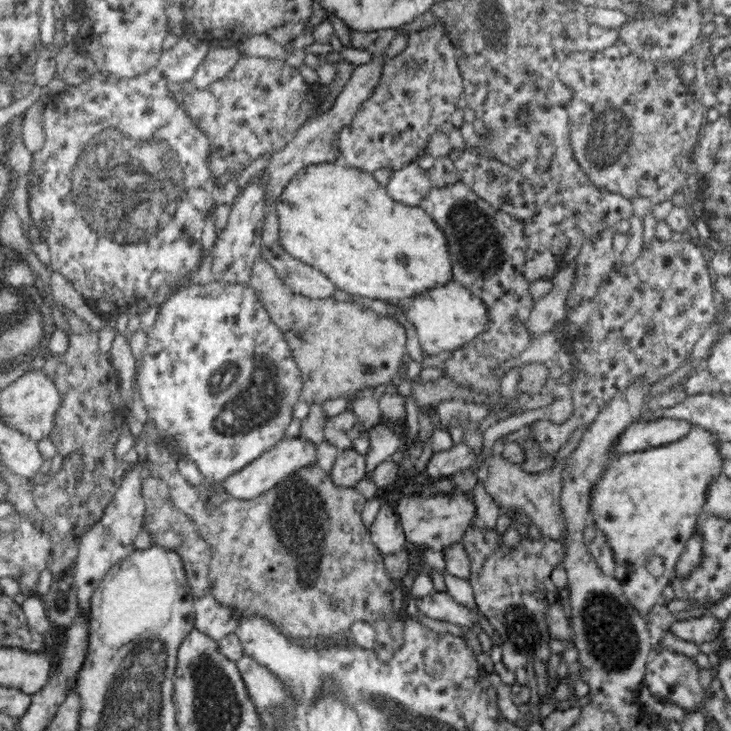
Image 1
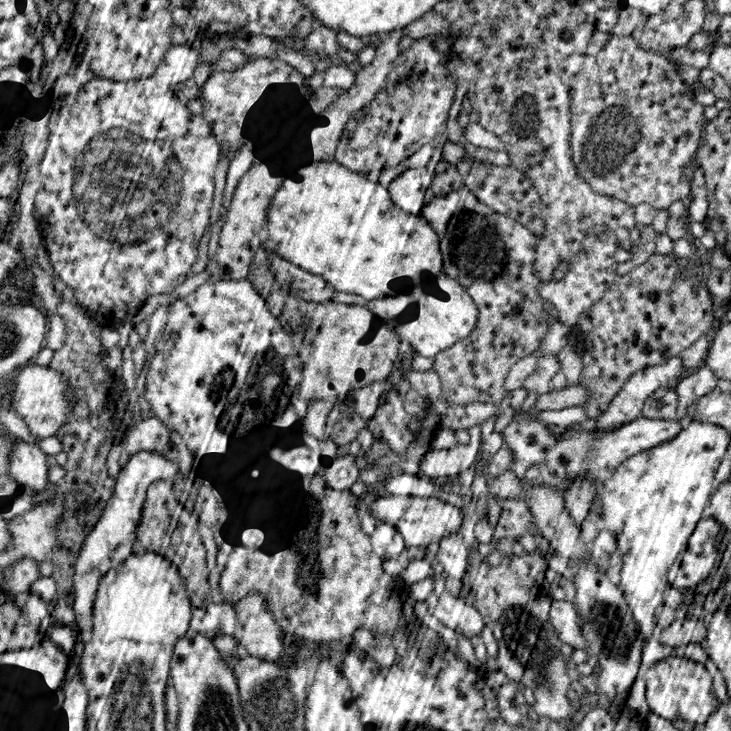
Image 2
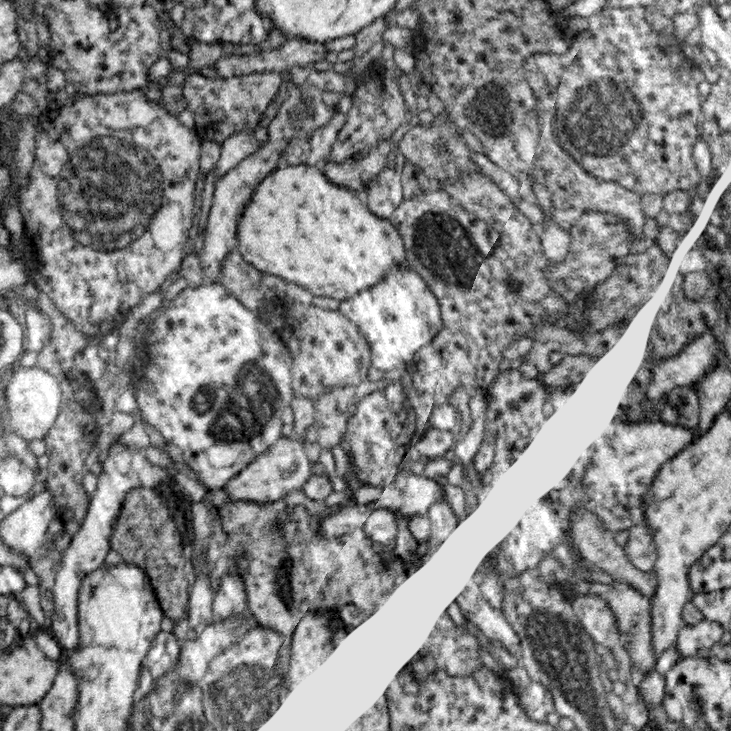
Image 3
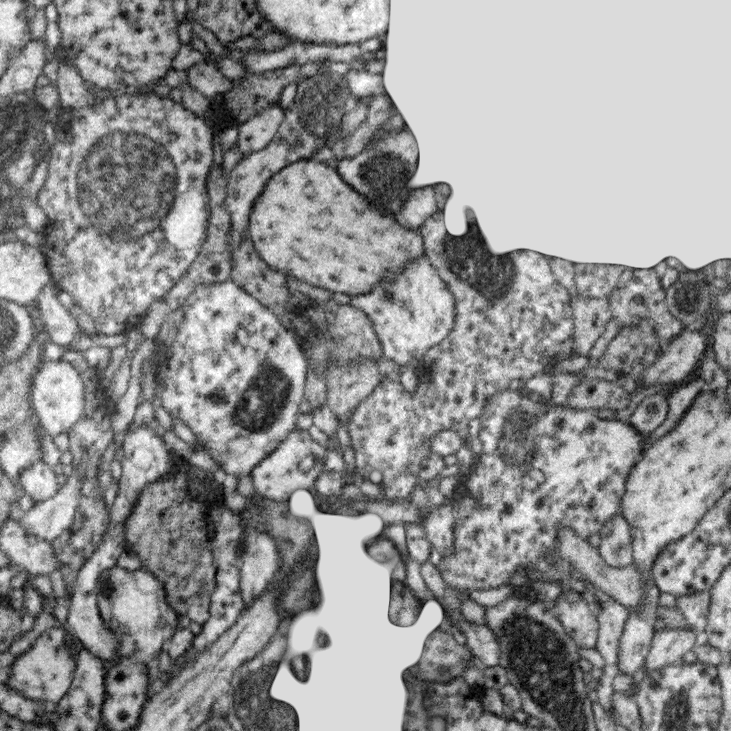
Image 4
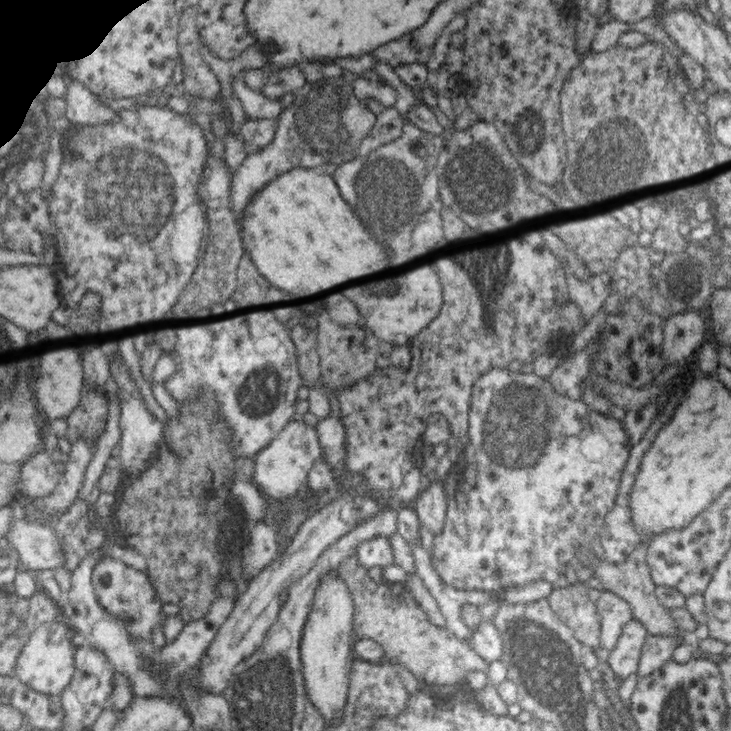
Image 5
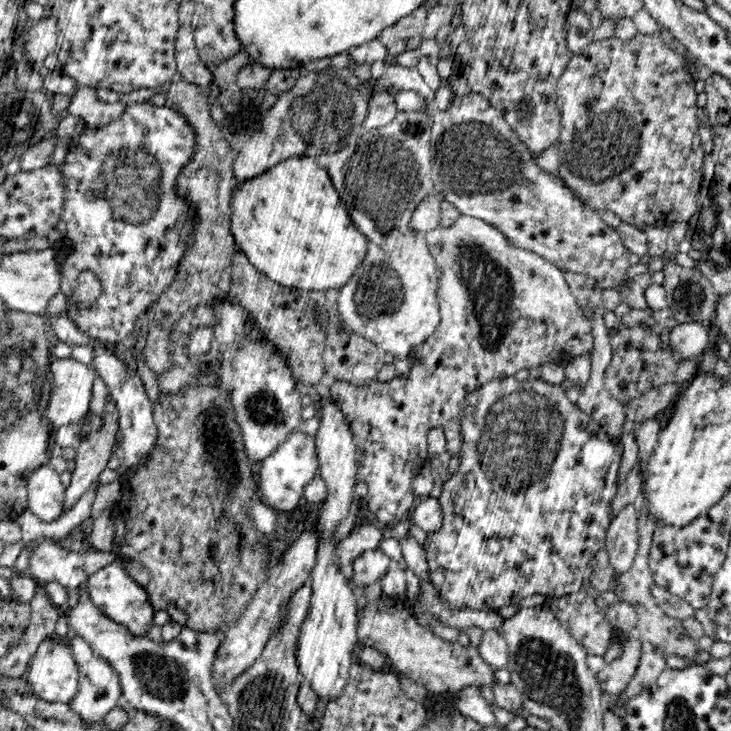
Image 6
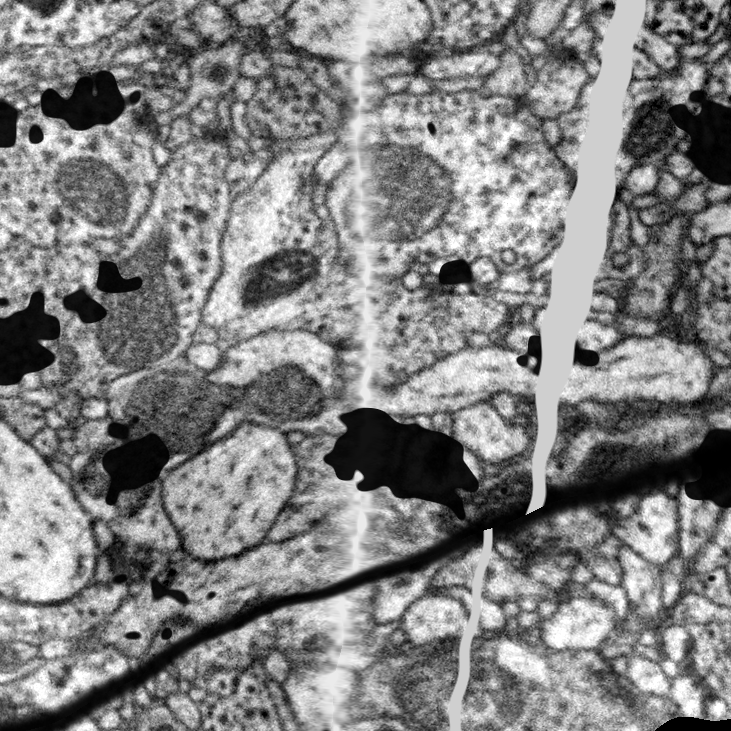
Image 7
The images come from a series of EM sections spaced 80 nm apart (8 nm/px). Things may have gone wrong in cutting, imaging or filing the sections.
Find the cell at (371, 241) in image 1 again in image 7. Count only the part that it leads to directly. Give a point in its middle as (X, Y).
(224, 499)

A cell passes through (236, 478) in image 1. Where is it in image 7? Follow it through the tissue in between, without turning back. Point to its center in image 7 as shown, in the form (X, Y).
(482, 428)

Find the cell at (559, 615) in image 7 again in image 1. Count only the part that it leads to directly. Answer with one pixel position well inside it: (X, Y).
(20, 454)

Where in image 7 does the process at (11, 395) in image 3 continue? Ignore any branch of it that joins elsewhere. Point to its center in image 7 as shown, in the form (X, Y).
(431, 617)

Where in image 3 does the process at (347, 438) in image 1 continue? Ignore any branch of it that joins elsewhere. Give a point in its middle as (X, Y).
(331, 415)

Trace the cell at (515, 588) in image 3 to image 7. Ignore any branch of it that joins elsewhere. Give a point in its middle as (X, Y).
(646, 117)

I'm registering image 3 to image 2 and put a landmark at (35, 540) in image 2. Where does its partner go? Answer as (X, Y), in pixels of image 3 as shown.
(15, 545)

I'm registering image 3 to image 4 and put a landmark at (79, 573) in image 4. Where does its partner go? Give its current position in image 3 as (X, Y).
(59, 578)

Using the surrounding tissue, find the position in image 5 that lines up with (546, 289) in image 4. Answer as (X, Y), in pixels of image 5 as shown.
(541, 270)

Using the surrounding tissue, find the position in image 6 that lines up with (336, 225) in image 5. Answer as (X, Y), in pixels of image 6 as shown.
(333, 214)

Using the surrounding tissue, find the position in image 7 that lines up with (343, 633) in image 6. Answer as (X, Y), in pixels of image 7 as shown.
(660, 348)

